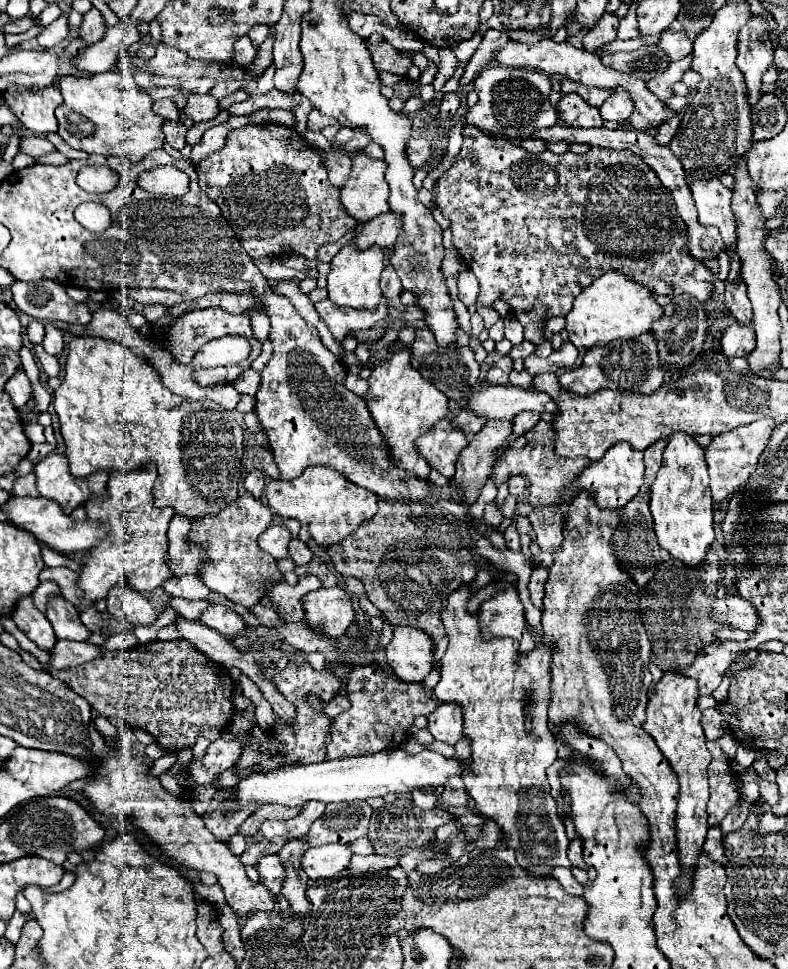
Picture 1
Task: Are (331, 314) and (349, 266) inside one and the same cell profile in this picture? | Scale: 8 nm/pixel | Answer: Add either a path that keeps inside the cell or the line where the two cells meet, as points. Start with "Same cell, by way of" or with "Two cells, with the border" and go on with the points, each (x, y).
Two cells, with the border (329, 298), (335, 305), (341, 307), (347, 306), (374, 311), (378, 307), (382, 296)

